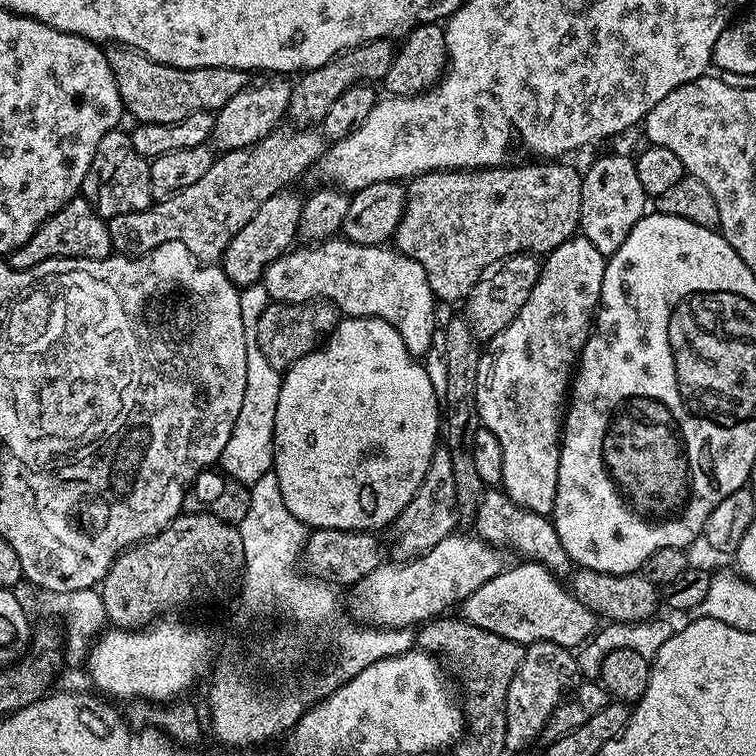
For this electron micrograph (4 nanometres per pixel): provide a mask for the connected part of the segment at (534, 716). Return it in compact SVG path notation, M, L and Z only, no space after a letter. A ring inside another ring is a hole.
M545 640L527 645L521 665L518 666L506 694L505 746L509 753L520 752L523 748L530 747L535 740L541 739L546 722L561 704L562 697L569 687L568 679L572 675L575 677L577 672L577 657L569 649Z

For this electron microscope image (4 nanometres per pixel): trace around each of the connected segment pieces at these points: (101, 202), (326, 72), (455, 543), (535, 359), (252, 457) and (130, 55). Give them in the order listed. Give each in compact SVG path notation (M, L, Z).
M119 130L107 132L102 142L98 142L98 150L94 150L94 162L90 162L90 170L86 170L83 199L88 200L93 210L105 218L152 207L154 197L148 166L146 157L134 150L129 133Z
M391 39L371 40L359 44L356 48L347 48L330 62L317 68L310 68L299 77L300 81L292 84L292 93L288 103L287 119L293 120L296 126L316 126L323 121L326 110L352 84L383 81L385 74L390 70L390 62L395 56L395 47Z
M453 534L442 538L442 542L438 542L438 546L426 550L426 554L416 556L413 560L381 562L370 574L366 574L366 578L362 578L354 586L356 597L352 600L353 610L358 615L365 616L373 624L371 626L373 629L383 630L420 626L427 621L435 620L436 617L447 611L446 608L450 608L454 604L463 605L464 600L470 598L470 594L474 594L474 590L478 590L478 586L490 582L490 578L494 578L502 571L502 563L500 564L501 553L491 544L487 544L485 540L475 534L460 535Z
M577 234L572 239L562 242L554 251L543 257L540 265L540 277L530 290L530 298L526 298L526 306L518 310L514 322L506 326L494 339L487 341L486 347L480 354L480 365L478 366L478 406L480 411L480 423L483 427L490 429L494 438L498 438L498 446L502 446L502 478L500 484L502 490L516 503L526 510L530 510L539 516L551 517L554 506L554 494L558 490L558 462L560 461L560 441L562 439L562 417L566 412L566 397L570 392L570 381L574 375L574 369L580 358L580 351L584 348L589 335L594 327L594 313L600 307L600 295L602 294L602 278L604 277L604 265L606 257L598 254L594 246L590 246L588 239Z
M263 282L240 289L242 326L246 338L246 394L242 394L242 410L238 410L238 422L234 422L230 442L226 442L226 450L222 450L218 461L219 471L247 485L256 483L262 474L271 472L274 458L274 410L278 410L282 372L266 362L266 354L262 354L256 337L256 323L268 303L270 297Z
M123 46L109 47L107 54L124 110L134 114L141 124L173 124L182 122L182 118L195 112L215 113L250 83L249 73L242 68L175 68L169 64L158 64L144 53Z

